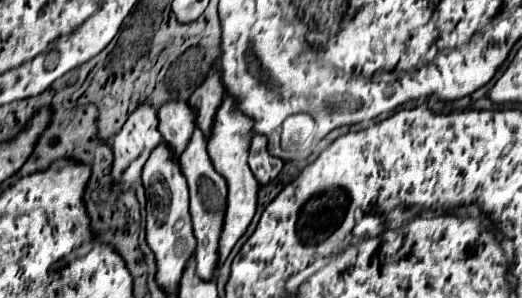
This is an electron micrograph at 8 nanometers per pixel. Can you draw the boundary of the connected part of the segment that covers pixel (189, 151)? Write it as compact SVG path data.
M194 128L192 138L188 142L188 148L182 152L180 156L180 166L182 172L188 180L188 188L190 188L190 214L192 214L192 224L194 224L194 236L198 240L196 246L196 274L202 280L210 280L216 272L216 262L218 262L218 236L222 230L222 222L224 222L224 212L226 212L226 184L224 178L214 170L208 152L206 152L206 136L200 128Z

